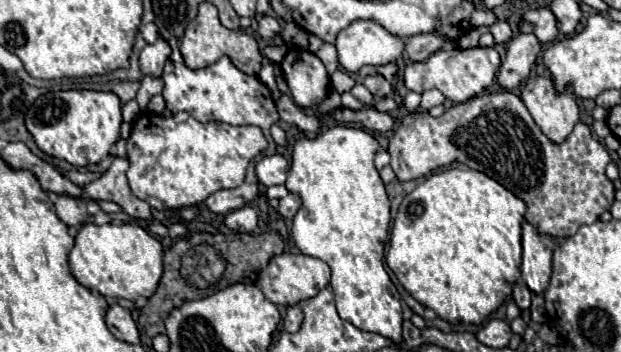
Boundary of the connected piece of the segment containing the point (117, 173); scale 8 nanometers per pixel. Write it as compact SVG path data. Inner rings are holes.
M116 157L114 163L110 165L108 173L102 173L98 179L90 181L88 185L82 187L80 201L114 201L118 203L124 213L136 217L136 219L150 219L150 207L146 201L140 201L138 197L132 195L128 189L126 181L126 169L128 169L128 159L126 157Z

